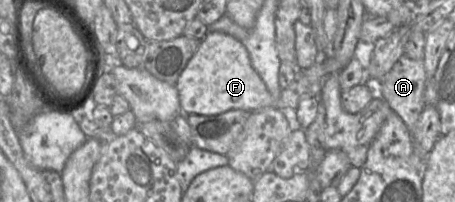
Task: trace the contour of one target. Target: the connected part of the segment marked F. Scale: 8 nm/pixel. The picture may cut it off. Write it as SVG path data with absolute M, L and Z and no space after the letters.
M209 31L181 72L175 87L185 115L215 116L230 110L254 111L265 107L296 109L302 97L311 95L311 89L295 79L281 90L276 100L254 70L246 47L236 38L219 31Z

